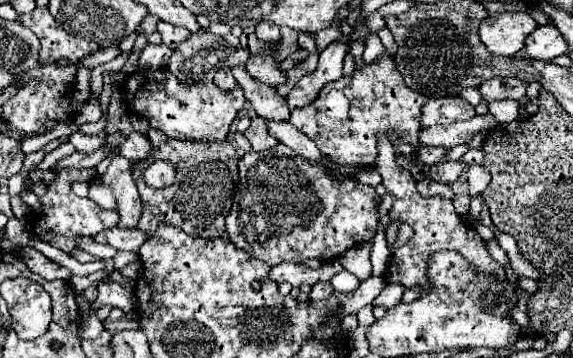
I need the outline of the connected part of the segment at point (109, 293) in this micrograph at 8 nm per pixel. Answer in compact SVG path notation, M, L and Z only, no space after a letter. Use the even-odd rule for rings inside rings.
M106 260L104 264L107 282L101 281L101 284L97 286L98 297L93 306L93 311L105 305L110 305L120 308L127 314L135 307L135 296L133 293L123 289L119 284L111 281L110 275L114 271L113 260Z

